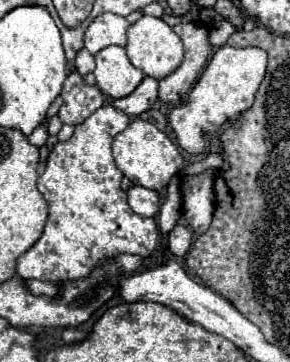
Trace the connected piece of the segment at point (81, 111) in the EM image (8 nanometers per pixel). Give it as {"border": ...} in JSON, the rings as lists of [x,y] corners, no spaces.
{"border":[[[79,74],[67,76],[61,98],[63,98],[63,106],[59,110],[59,118],[63,124],[71,124],[71,126],[81,124],[107,100],[107,96],[97,86],[89,86]]]}

